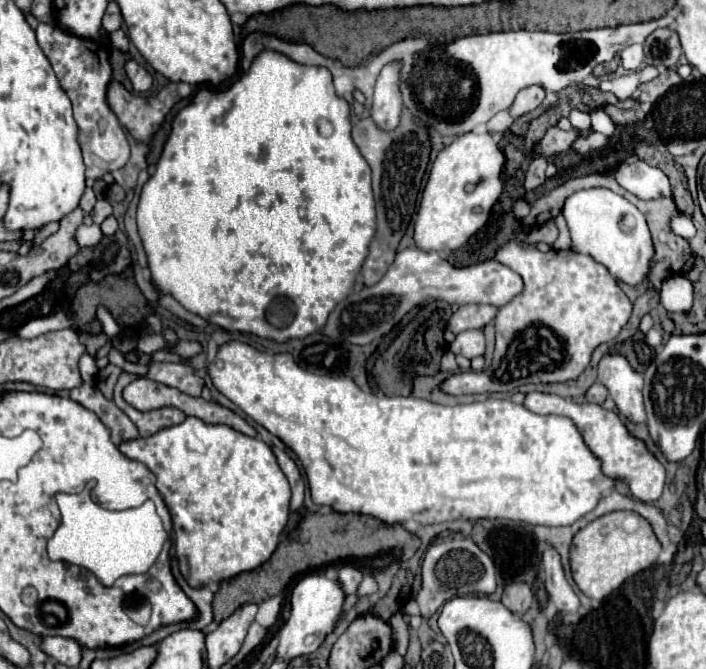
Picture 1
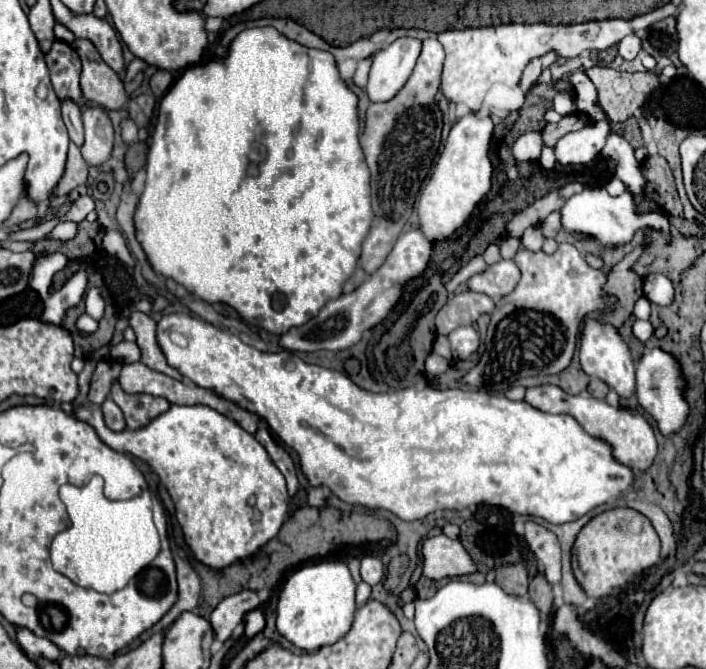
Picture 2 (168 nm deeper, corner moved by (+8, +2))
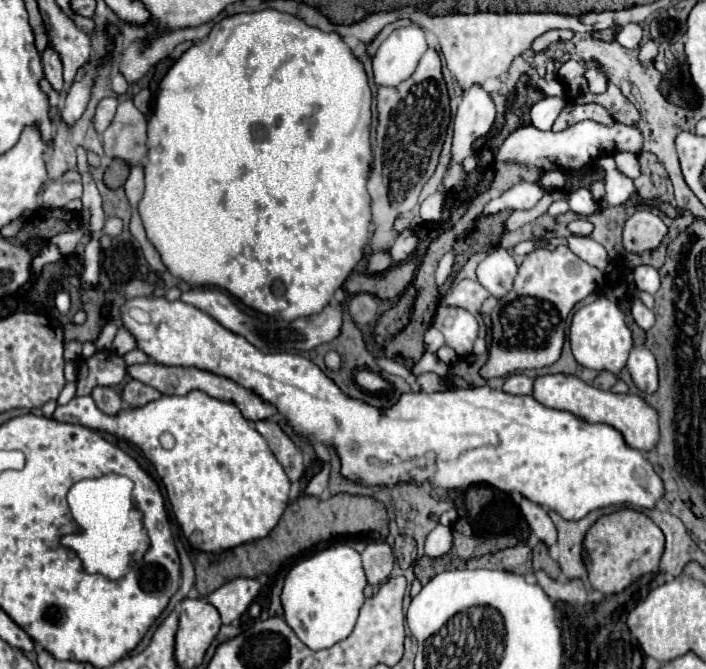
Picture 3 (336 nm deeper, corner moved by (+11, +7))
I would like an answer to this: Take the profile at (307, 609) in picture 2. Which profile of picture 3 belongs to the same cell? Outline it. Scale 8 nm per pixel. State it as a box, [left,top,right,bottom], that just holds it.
[282,544,366,648]

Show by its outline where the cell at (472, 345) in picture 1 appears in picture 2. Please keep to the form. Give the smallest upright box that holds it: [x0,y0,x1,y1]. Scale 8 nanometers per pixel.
[449,325,479,359]

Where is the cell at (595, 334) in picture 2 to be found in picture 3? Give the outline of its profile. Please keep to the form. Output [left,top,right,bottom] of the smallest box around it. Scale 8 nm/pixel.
[570,298,632,376]

